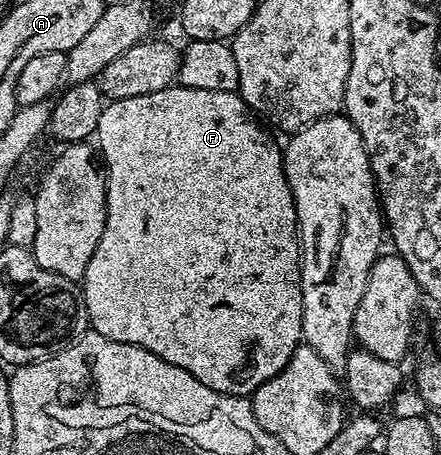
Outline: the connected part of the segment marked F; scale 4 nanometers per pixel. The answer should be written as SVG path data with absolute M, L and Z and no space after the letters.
M174 84L147 96L131 96L127 100L112 100L105 104L95 133L95 142L97 140L96 145L107 171L109 215L99 248L95 248L95 256L91 256L91 264L87 264L83 279L90 327L116 342L142 346L147 352L167 360L167 364L175 364L175 368L191 372L199 384L207 384L207 388L224 394L252 396L265 381L271 380L287 365L297 346L303 342L301 240L297 205L285 175L282 147L279 142L277 146L268 132L242 100L240 93L200 90Z

